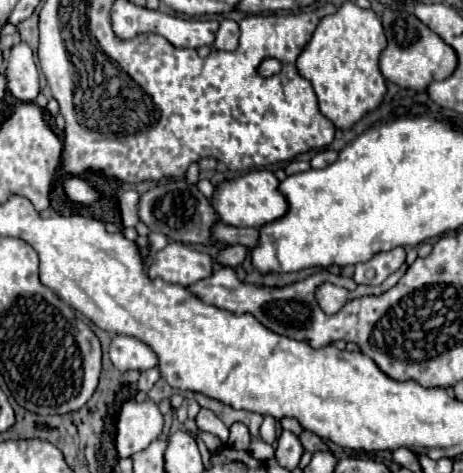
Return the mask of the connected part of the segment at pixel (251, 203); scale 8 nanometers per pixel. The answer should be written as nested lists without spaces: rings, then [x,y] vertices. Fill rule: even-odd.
[[[252,170],[236,180],[224,182],[216,188],[214,208],[218,208],[218,216],[222,216],[224,224],[230,226],[264,226],[280,220],[288,212],[286,196],[280,192],[280,180],[270,170]]]

